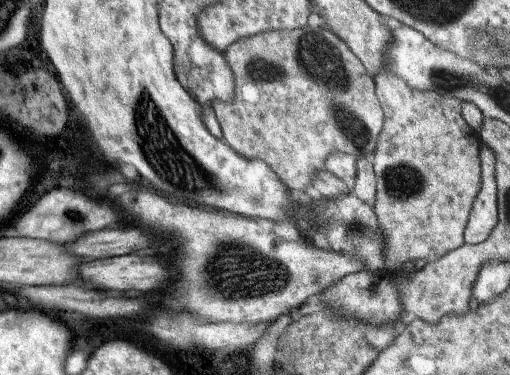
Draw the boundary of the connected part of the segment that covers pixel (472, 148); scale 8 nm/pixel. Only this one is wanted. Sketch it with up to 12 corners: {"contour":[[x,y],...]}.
{"contour":[[372,76],[385,273],[464,243],[478,132]]}

